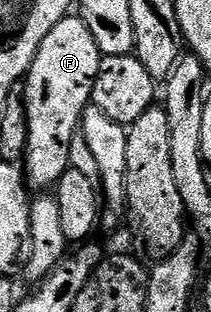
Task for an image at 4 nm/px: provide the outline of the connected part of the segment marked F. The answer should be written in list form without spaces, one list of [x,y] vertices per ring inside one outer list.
[[[78,16],[63,18],[41,40],[37,56],[27,70],[25,101],[27,103],[27,152],[25,177],[32,187],[54,187],[69,169],[69,148],[80,129],[83,113],[92,105],[91,93],[97,80],[99,59],[97,40]]]

